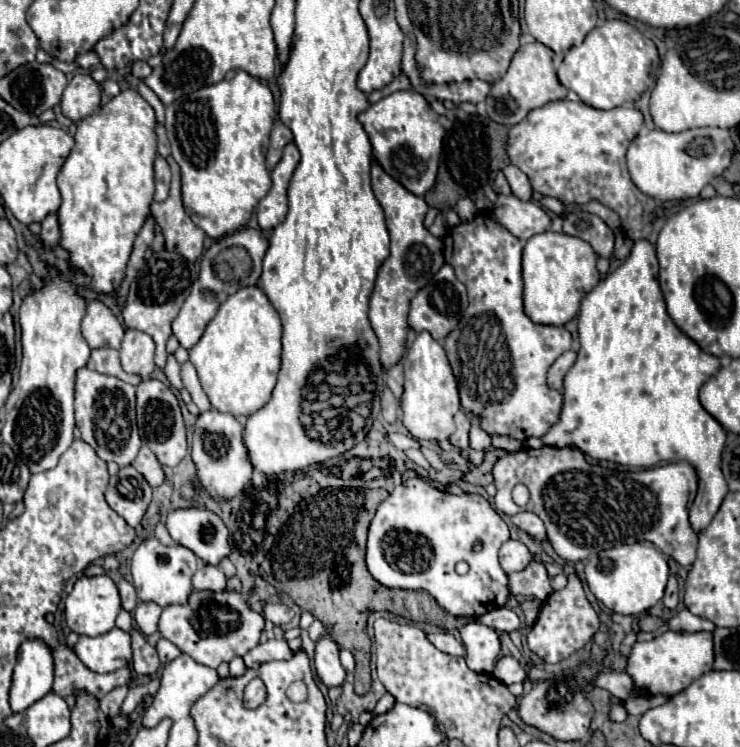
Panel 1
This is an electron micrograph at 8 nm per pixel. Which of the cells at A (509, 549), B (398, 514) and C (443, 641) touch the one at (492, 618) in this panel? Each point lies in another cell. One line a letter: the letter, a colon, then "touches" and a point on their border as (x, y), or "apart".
A: apart
B: touches (490, 610)
C: apart

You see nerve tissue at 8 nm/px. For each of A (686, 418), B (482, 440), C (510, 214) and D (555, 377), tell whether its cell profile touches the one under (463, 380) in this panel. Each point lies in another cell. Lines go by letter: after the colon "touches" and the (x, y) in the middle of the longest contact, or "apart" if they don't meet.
A: touches (552, 424)
B: touches (479, 424)
C: touches (506, 228)
D: touches (549, 369)

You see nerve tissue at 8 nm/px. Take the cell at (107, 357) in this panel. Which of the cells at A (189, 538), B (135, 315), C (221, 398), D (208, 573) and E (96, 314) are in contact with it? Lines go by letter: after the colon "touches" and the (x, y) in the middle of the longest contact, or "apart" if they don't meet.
A: apart
B: apart
C: apart
D: apart
E: touches (106, 346)

